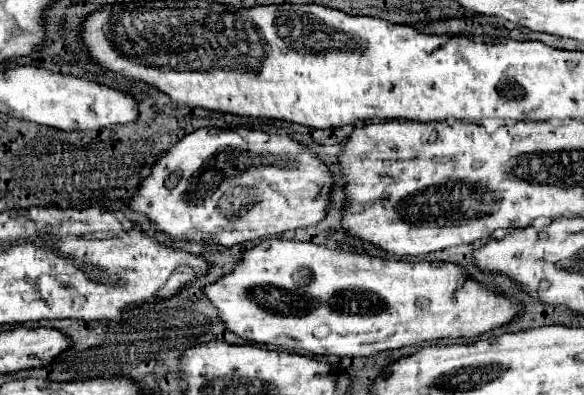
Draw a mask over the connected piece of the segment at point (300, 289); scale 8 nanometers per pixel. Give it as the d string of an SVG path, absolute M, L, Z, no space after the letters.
M277 237L271 239L263 239L261 243L253 245L251 249L247 249L241 257L241 261L235 265L235 269L223 277L219 277L215 283L205 285L203 289L205 297L209 299L209 303L217 309L219 319L223 323L223 327L227 331L231 331L233 335L257 343L259 347L267 347L267 349L287 349L293 353L303 353L303 355L335 355L335 357L371 357L379 351L387 351L387 349L399 349L405 345L425 345L429 341L435 339L445 339L445 337L477 337L489 329L501 327L505 323L509 323L517 313L519 313L519 305L513 303L511 299L499 297L493 291L477 285L475 281L469 281L465 271L459 265L453 263L443 263L443 261L435 261L435 263L427 263L427 261L391 261L391 259L381 259L381 257L369 257L369 255L361 255L361 253L351 253L351 251L335 251L323 245L315 245L315 243L299 243L299 241L283 241Z

